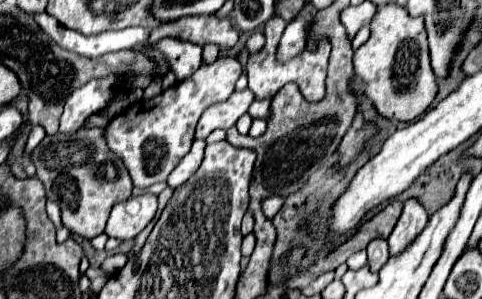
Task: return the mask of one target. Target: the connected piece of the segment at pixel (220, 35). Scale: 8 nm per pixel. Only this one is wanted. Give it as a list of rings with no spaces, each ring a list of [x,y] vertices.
[[[187,16],[175,22],[165,22],[165,28],[153,30],[149,42],[165,36],[185,38],[201,46],[207,42],[213,42],[223,48],[233,48],[239,38],[239,32],[231,26],[229,18],[217,20],[215,16]]]

